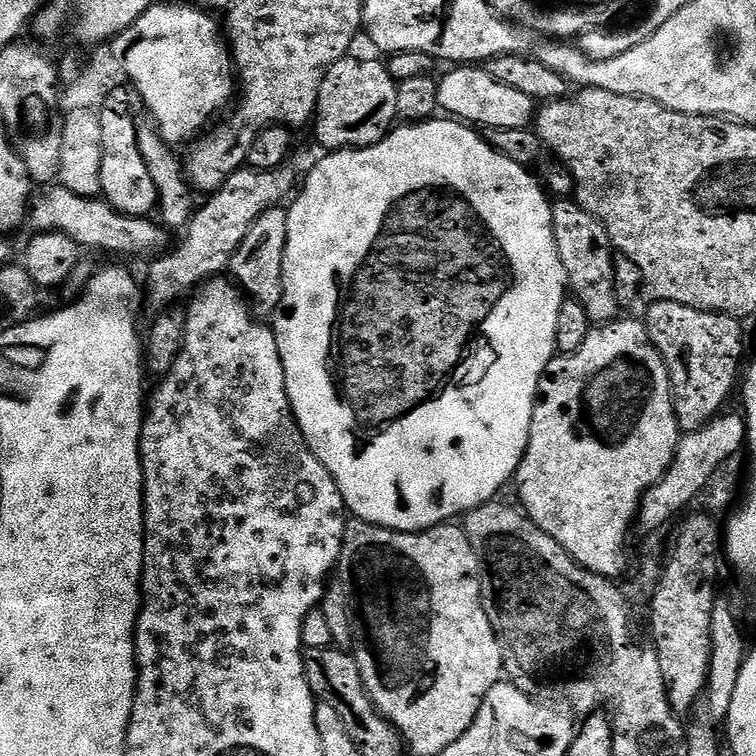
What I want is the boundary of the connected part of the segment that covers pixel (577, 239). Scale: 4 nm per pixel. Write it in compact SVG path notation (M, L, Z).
M560 198L552 204L552 231L573 297L586 310L593 323L609 323L614 320L619 312L618 304L612 297L612 250L607 228L591 212L581 208L575 199Z

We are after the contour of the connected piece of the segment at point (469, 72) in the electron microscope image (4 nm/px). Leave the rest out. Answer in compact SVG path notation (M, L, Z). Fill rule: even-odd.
M456 66L438 80L437 102L449 117L481 129L527 128L534 120L534 101L522 90L498 82L484 66Z

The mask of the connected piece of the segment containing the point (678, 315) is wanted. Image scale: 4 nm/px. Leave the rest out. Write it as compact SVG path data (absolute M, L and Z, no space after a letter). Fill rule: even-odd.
M653 299L651 303L646 327L652 345L662 354L666 362L666 370L672 383L672 399L676 402L676 417L680 419L681 429L699 430L721 411L719 408L727 402L732 387L734 389L737 387L738 373L741 371L740 355L744 352L744 336L740 333L741 321L727 314L703 312L673 300Z

